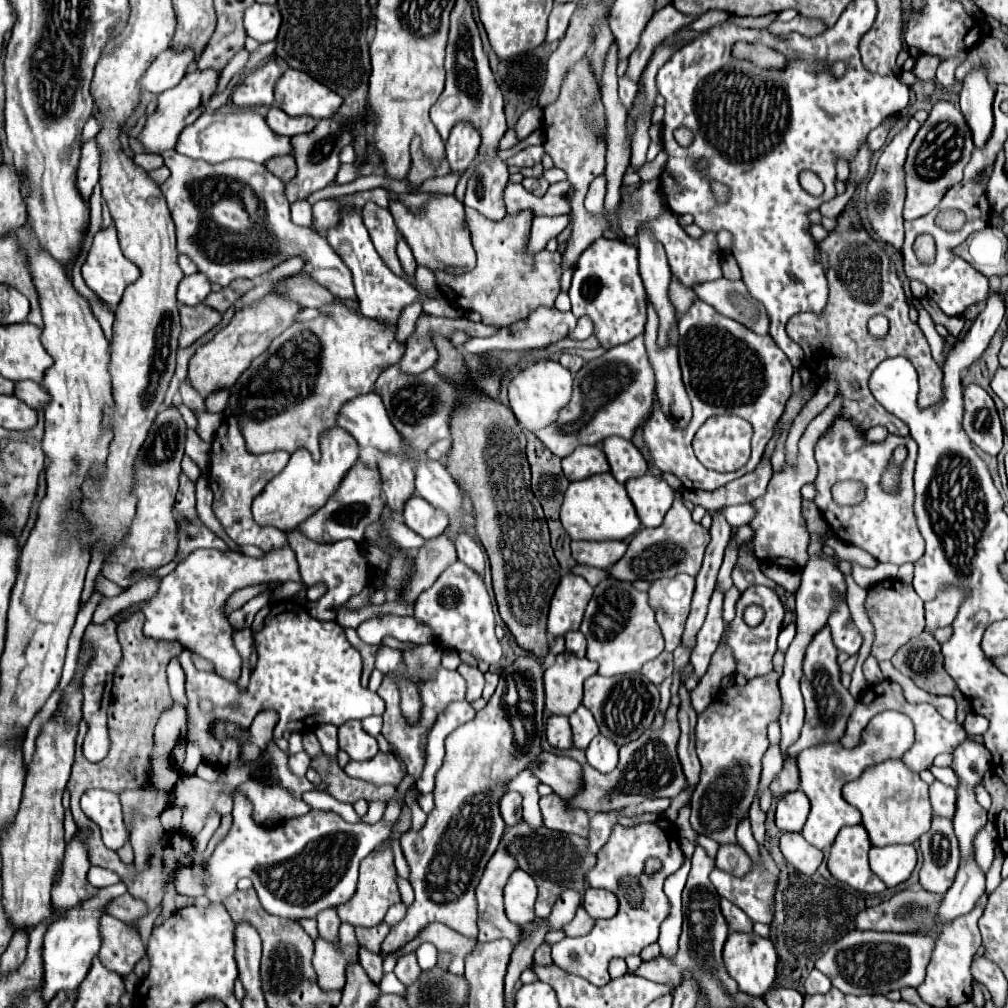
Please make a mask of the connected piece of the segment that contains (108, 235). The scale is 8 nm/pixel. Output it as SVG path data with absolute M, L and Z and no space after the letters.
M113 225L107 227L107 229L101 229L95 235L91 251L87 255L87 261L83 265L83 279L85 279L87 287L93 289L111 307L117 307L117 303L121 301L121 295L123 295L125 287L131 285L133 281L137 281L137 277L139 277L139 267L135 263L131 263L129 259L125 259L125 255L121 253L119 239L117 239L117 229Z

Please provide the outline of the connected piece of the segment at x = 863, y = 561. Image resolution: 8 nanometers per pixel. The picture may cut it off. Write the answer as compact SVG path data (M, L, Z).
M829 539L827 545L831 545L835 549L835 555L843 561L849 561L849 563L857 563L861 567L875 567L877 565L877 559L873 559L869 553L865 553L863 549L859 547L853 547L853 545L847 545L839 539Z

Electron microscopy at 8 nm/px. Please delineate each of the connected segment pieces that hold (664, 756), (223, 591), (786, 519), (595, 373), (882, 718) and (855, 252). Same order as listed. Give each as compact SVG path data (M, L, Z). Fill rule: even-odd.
M669 707L665 723L661 729L645 731L633 743L627 743L619 749L619 765L613 773L599 773L591 765L583 765L583 791L571 799L573 807L585 809L589 813L601 811L615 811L623 807L637 807L645 799L655 797L675 797L685 789L685 775L677 757L677 737L679 737L679 723L677 723L677 707Z
M289 545L277 551L269 551L261 559L253 559L235 551L193 551L193 555L185 559L185 563L179 563L175 571L163 577L159 591L143 607L143 613L147 617L143 635L161 641L181 641L187 649L213 661L217 675L229 681L237 681L243 661L233 645L233 627L225 615L225 603L237 589L261 585L267 581L301 583L303 589L295 593L295 599L303 605L307 603L307 589L303 579L299 577L295 553Z
M833 399L823 413L819 413L805 429L801 441L799 441L799 461L797 467L785 465L781 473L775 473L767 485L767 493L761 495L753 505L757 509L757 515L753 519L755 529L755 553L761 561L779 563L787 569L801 571L809 559L807 545L809 545L809 533L805 527L805 519L801 515L801 487L805 483L813 483L817 475L817 463L813 457L813 447L821 433L827 431L829 423L837 417L837 411L841 411L841 399Z
M643 335L631 339L625 345L617 345L605 351L599 359L581 367L573 383L573 399L561 411L559 421L551 427L535 431L535 435L545 443L557 457L567 457L577 445L597 445L611 435L631 439L635 431L649 417L655 401L655 379L653 367L647 359L643 345Z
M883 711L875 715L863 731L861 743L855 749L845 749L841 743L825 743L811 749L805 749L797 757L799 781L803 793L811 801L811 813L803 827L803 837L817 849L829 849L845 825L859 825L861 813L845 803L841 797L841 787L853 779L857 779L867 767L879 765L887 759L901 759L903 753L913 745L913 723L907 715L897 711Z
M855 211L847 213L847 217L837 217L837 221L839 229L829 233L829 237L819 243L821 261L829 279L829 303L821 315L808 312L793 315L787 325L787 335L805 351L803 361L807 367L811 367L811 373L821 379L837 377L839 395L845 399L841 415L851 417L861 431L875 425L885 425L893 435L909 435L909 427L879 405L871 395L867 387L871 371L887 357L907 357L919 373L919 407L931 407L933 403L941 401L943 371L931 357L923 331L909 319L909 299L895 275L895 265L891 265L889 255L885 255L879 243L869 239L867 233L859 233L861 229L859 223L855 223ZM877 313L889 319L889 333L883 339L873 339L873 335L867 331L869 317ZM853 383L859 383L859 387L855 389Z

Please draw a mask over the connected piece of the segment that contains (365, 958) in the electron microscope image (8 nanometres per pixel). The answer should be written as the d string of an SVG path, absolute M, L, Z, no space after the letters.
M359 949L359 963L361 967L365 967L365 973L369 975L369 979L373 979L373 983L381 983L383 979L383 955L371 953L367 949Z

